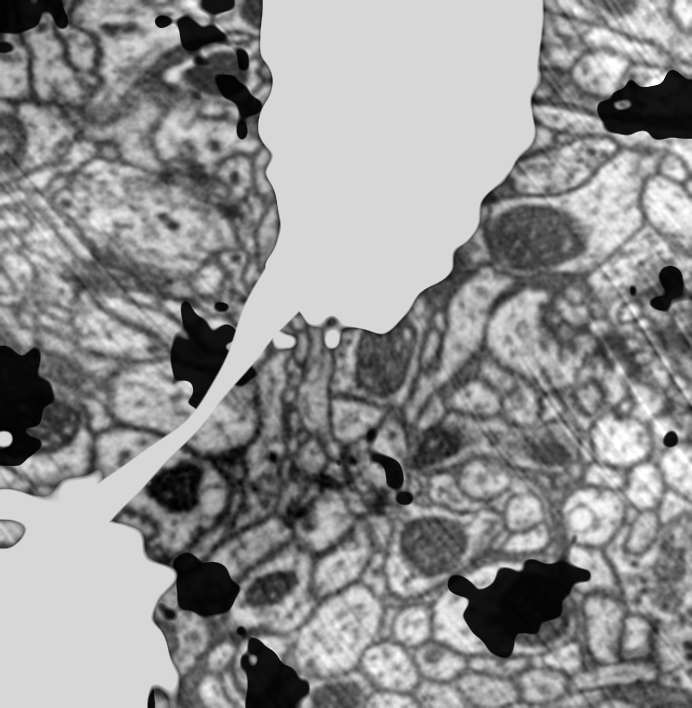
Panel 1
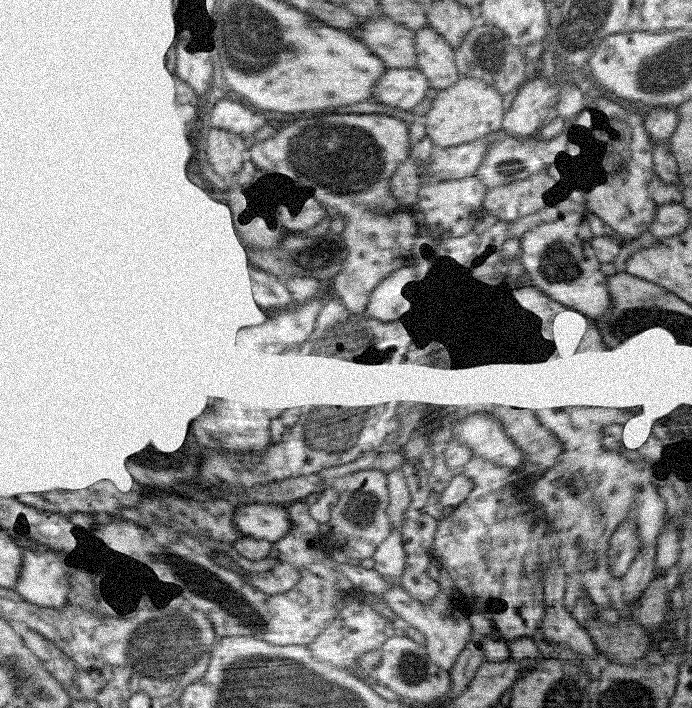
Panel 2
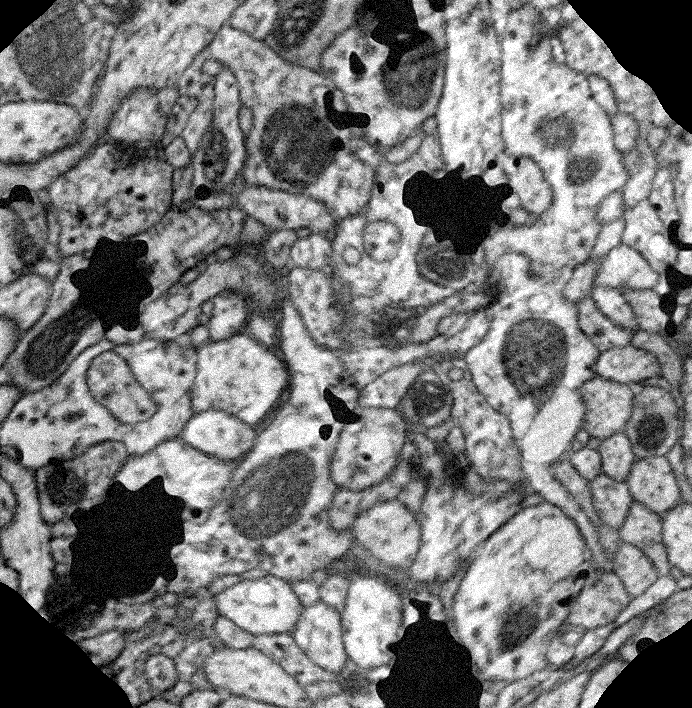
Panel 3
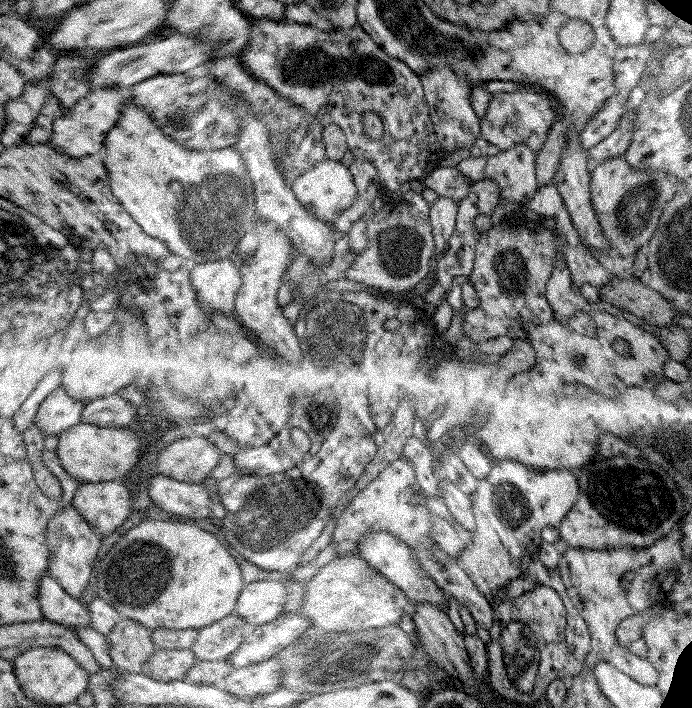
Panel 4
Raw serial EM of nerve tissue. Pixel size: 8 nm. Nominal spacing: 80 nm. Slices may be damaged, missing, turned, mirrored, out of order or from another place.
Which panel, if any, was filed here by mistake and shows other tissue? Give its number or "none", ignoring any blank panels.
none

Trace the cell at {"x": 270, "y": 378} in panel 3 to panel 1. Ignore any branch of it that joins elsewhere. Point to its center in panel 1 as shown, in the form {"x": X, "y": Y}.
{"x": 465, "y": 315}

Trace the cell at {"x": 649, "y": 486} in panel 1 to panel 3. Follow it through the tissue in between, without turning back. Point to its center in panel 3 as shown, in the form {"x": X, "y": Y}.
{"x": 318, "y": 637}

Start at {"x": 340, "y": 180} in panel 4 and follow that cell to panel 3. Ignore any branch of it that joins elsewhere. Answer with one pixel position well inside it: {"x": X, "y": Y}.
{"x": 227, "y": 317}

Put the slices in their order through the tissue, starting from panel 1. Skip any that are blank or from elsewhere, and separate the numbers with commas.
1, 2, 4, 3

